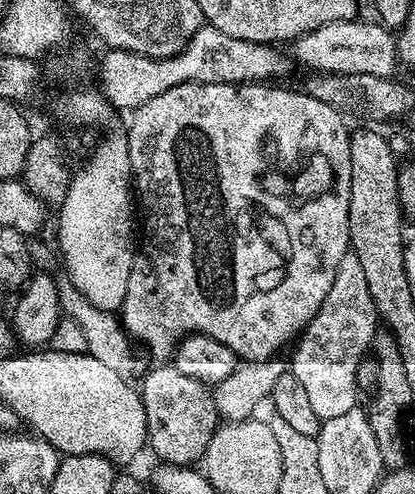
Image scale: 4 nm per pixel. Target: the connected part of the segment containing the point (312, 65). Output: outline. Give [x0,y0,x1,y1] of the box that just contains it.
[291,21,399,78]

